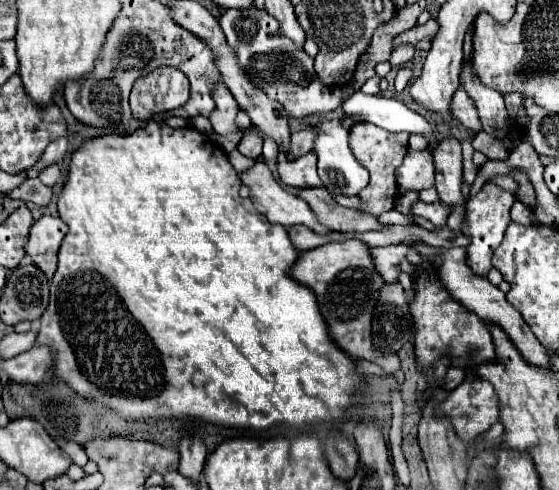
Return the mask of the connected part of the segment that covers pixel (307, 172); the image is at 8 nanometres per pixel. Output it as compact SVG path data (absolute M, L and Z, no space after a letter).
M279 148L278 173L281 180L287 186L293 188L305 188L305 186L321 186L321 180L317 176L317 154L311 150L293 162L287 162L285 152Z

